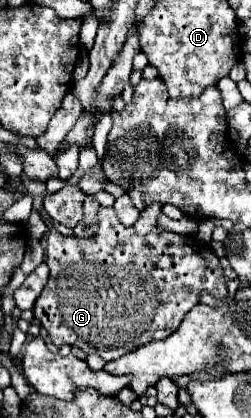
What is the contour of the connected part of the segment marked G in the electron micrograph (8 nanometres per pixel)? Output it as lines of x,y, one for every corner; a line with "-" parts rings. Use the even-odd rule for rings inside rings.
152,204
140,212
134,226
122,226
112,208
98,210
98,232
92,238
68,238
56,230
46,236
46,264
50,266
50,280
44,294
36,300
34,318
46,328
54,346
78,346
84,354
98,354
104,360
116,360
150,340
162,340
178,330
182,318
198,304
202,292
214,298
226,298
226,282
218,256
208,244
194,236
182,236
164,232
156,226
156,218
162,212
160,204

